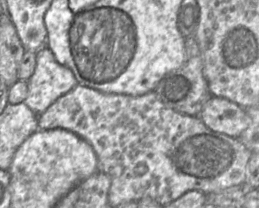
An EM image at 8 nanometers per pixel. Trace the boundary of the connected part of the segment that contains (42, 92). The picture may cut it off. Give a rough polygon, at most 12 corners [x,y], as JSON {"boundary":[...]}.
{"boundary":[[44,46],[23,101],[42,114],[78,81]]}

